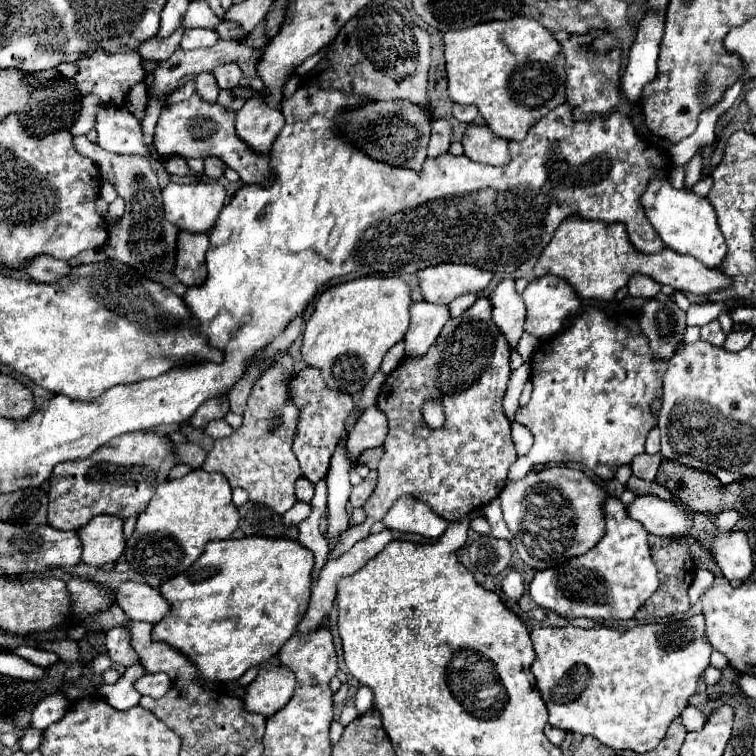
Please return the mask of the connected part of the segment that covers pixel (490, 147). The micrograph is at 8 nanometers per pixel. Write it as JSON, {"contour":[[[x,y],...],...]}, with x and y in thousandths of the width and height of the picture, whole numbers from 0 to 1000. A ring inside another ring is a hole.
{"contour":[[[619,165],[614,184],[614,205],[630,216],[646,218],[669,218],[675,213],[672,187],[656,181],[643,165]]]}

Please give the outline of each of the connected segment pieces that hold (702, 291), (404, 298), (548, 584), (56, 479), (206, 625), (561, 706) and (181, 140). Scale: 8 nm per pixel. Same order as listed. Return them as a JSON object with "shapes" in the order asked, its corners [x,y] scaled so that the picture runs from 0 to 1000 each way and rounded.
{"shapes":[[[[754,287],[741,295],[738,306],[733,308],[733,316],[717,332],[706,353],[709,366],[720,366],[725,361],[749,369],[754,380],[759,380],[767,396],[788,396],[788,398],[807,398],[815,390],[815,385],[828,380],[833,366],[841,361],[862,366],[873,377],[886,377],[894,385],[918,388],[918,390],[937,390],[939,385],[947,385],[966,374],[966,369],[960,369],[955,358],[939,356],[923,348],[923,343],[894,335],[886,327],[878,327],[865,337],[844,335],[844,329],[836,327],[828,300],[823,300],[823,295],[802,298],[796,292],[778,292],[762,287]]],[[[474,366],[429,382],[421,390],[415,414],[402,435],[399,475],[410,485],[421,485],[426,491],[426,499],[431,501],[437,515],[452,515],[463,522],[476,520],[481,509],[492,501],[492,496],[503,488],[511,464],[516,464],[516,459],[534,448],[537,435],[542,430],[542,401],[542,377],[529,366]]],[[[802,655],[802,705],[778,731],[759,737],[733,753],[712,755],[701,771],[701,790],[709,800],[743,816],[780,819],[836,819],[852,795],[870,779],[868,747],[857,724],[857,702],[828,681],[817,657]]],[[[188,570],[148,581],[114,607],[77,612],[66,631],[63,692],[74,700],[101,702],[130,681],[153,681],[159,687],[185,681],[230,615],[233,602],[228,597],[228,583],[217,575]]],[[[323,710],[278,716],[270,724],[270,731],[249,750],[249,761],[238,758],[214,771],[212,784],[222,795],[225,811],[214,821],[204,824],[201,845],[217,848],[246,866],[275,901],[312,901],[331,882],[368,866],[373,853],[389,840],[407,806],[413,747],[413,729],[384,713]]],[[[918,813],[892,824],[857,824],[833,835],[817,835],[810,829],[714,829],[701,837],[709,874],[704,890],[717,927],[728,943],[728,956],[738,964],[786,972],[796,985],[807,991],[836,991],[854,996],[865,991],[881,972],[886,956],[907,938],[910,922],[921,917],[926,893],[939,880],[939,851],[934,845],[931,813]]],[[[257,123],[249,134],[230,136],[214,144],[206,179],[204,179],[204,197],[212,210],[225,210],[228,205],[238,205],[243,210],[251,208],[291,208],[304,224],[310,224],[323,242],[352,242],[357,234],[357,205],[341,205],[325,194],[312,181],[310,173],[310,155],[312,149],[299,147],[288,136],[270,134],[262,123]]]]}

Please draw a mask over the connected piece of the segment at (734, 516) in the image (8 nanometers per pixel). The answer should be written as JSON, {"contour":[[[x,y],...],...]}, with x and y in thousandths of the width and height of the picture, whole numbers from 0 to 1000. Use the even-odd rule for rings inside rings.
{"contour":[[[958,676],[958,679],[947,681],[947,689],[944,689],[947,702],[950,702],[950,705],[966,702],[966,700],[974,694],[976,687],[979,687],[979,679],[974,679],[974,676]]]}

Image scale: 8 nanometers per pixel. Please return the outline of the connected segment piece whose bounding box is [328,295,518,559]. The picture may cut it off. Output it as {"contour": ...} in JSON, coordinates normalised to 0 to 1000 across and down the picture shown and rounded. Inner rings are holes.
{"contour":[[[632,390],[630,401],[608,419],[593,422],[582,446],[574,451],[569,464],[561,472],[537,472],[521,496],[516,496],[505,512],[500,525],[500,538],[513,552],[513,578],[508,583],[508,604],[500,615],[500,642],[492,657],[484,663],[481,676],[484,687],[476,694],[460,697],[447,718],[439,724],[434,739],[444,739],[466,726],[468,718],[487,710],[489,697],[511,681],[524,660],[532,655],[545,655],[561,665],[566,665],[574,679],[587,684],[590,689],[606,689],[622,681],[627,673],[646,668],[651,660],[661,655],[669,642],[672,620],[685,607],[677,575],[675,575],[675,557],[664,544],[664,525],[675,501],[675,456],[669,446],[661,440],[656,427],[651,427],[651,406],[648,396]],[[563,528],[585,528],[590,541],[590,562],[585,567],[569,567],[558,554],[558,533]]]}

